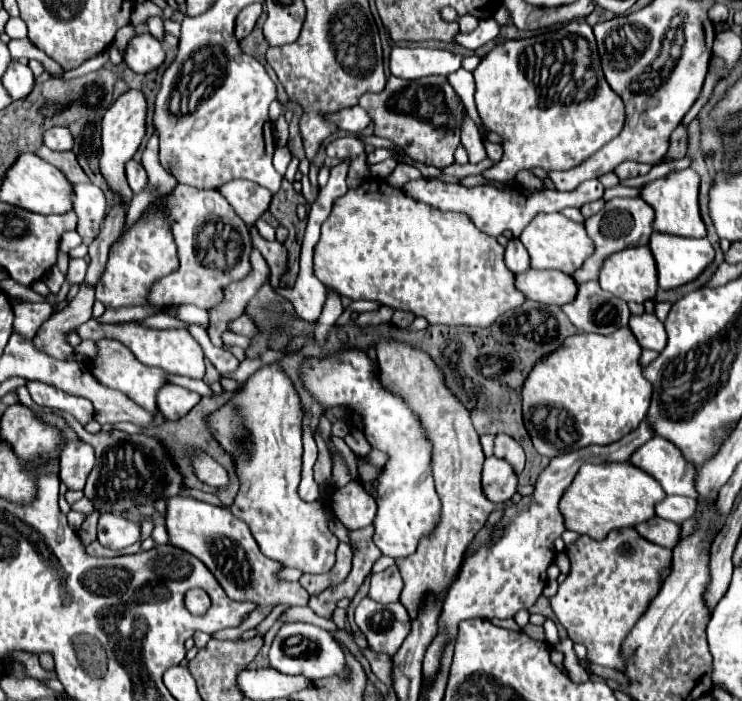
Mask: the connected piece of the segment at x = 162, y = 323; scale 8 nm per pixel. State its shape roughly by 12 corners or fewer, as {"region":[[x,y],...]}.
{"region":[[168,313],[142,321],[148,327],[176,327],[188,329],[184,321],[170,317]]}

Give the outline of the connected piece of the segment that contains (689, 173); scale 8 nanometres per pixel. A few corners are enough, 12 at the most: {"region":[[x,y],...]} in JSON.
{"region":[[672,171],[640,189],[654,231],[706,237],[698,173]]}

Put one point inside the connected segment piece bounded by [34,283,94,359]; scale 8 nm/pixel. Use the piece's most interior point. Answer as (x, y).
(51, 336)

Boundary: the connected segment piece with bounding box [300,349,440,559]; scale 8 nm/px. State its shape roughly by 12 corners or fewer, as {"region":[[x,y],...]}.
{"region":[[348,349],[308,359],[302,381],[324,409],[364,415],[390,461],[378,479],[374,543],[400,559],[440,515],[430,441]]}

